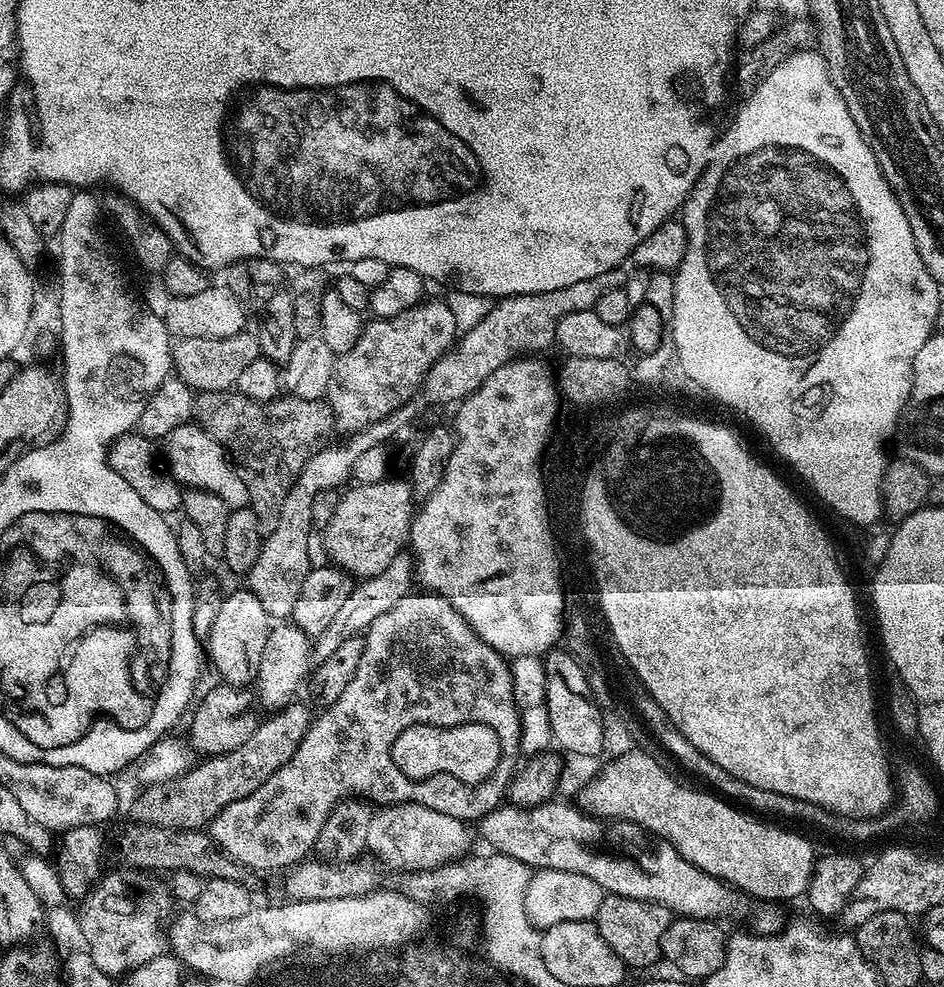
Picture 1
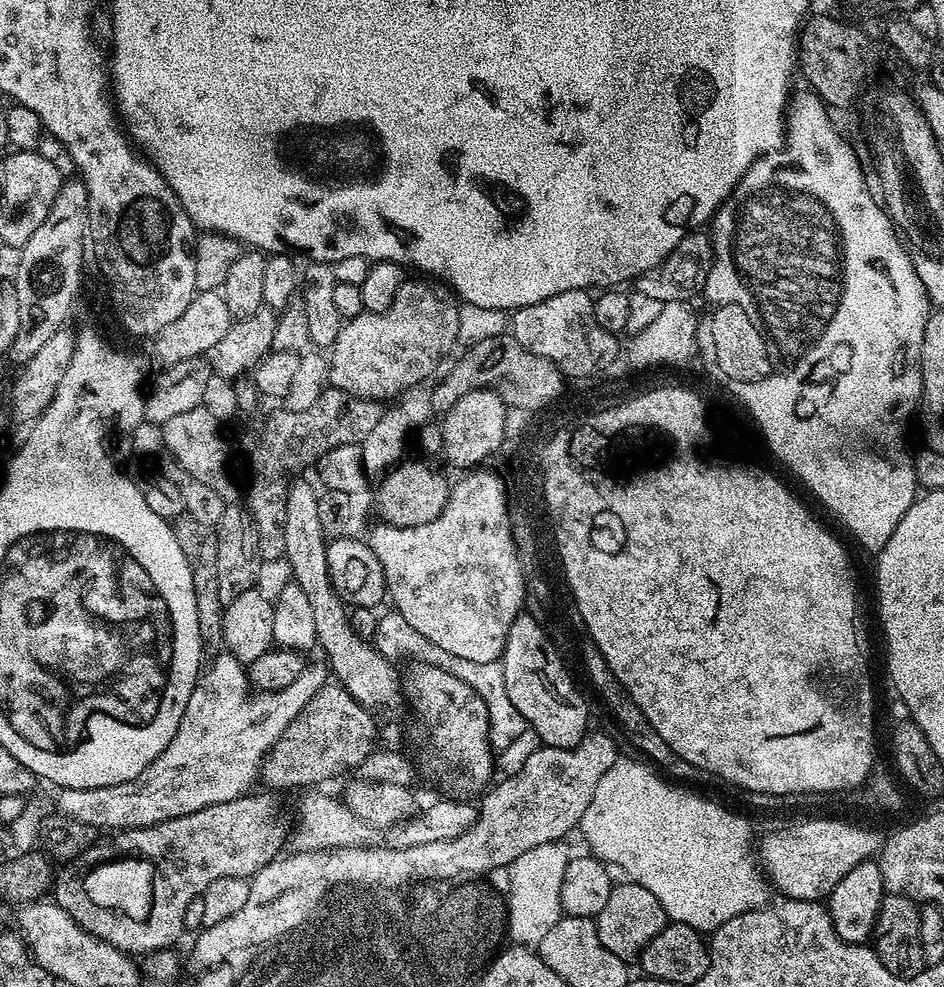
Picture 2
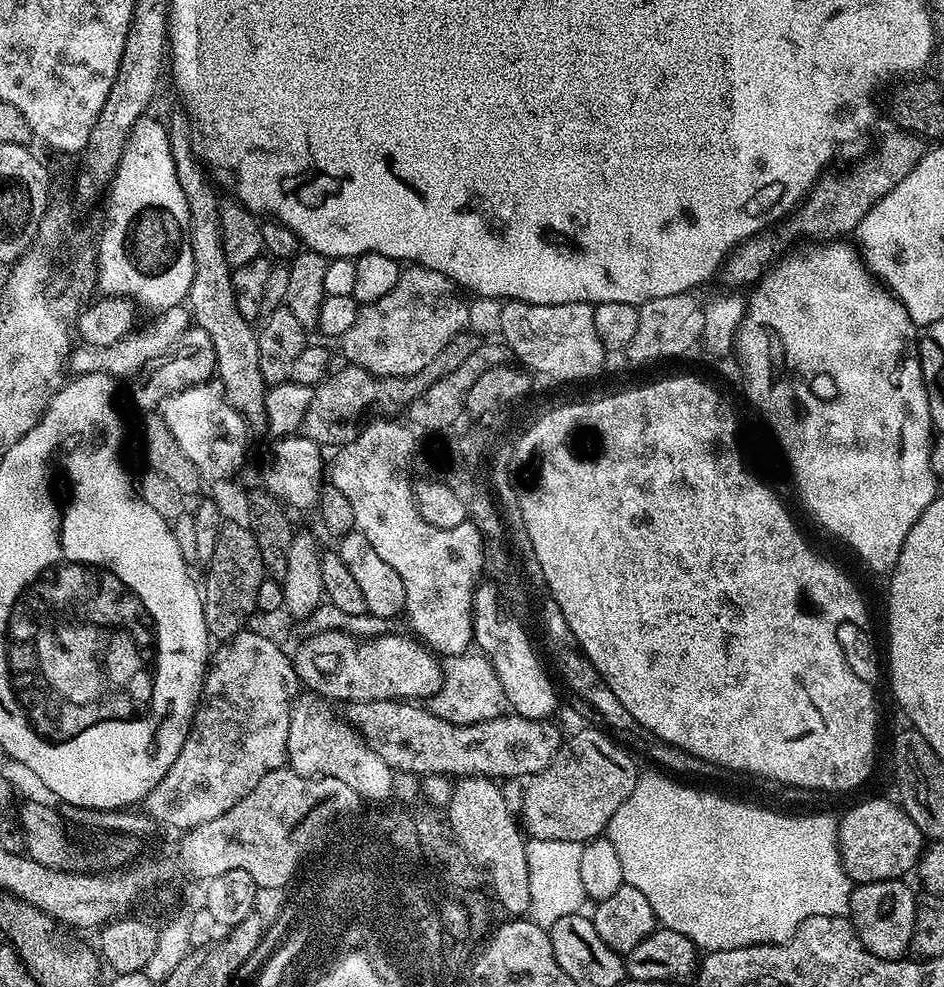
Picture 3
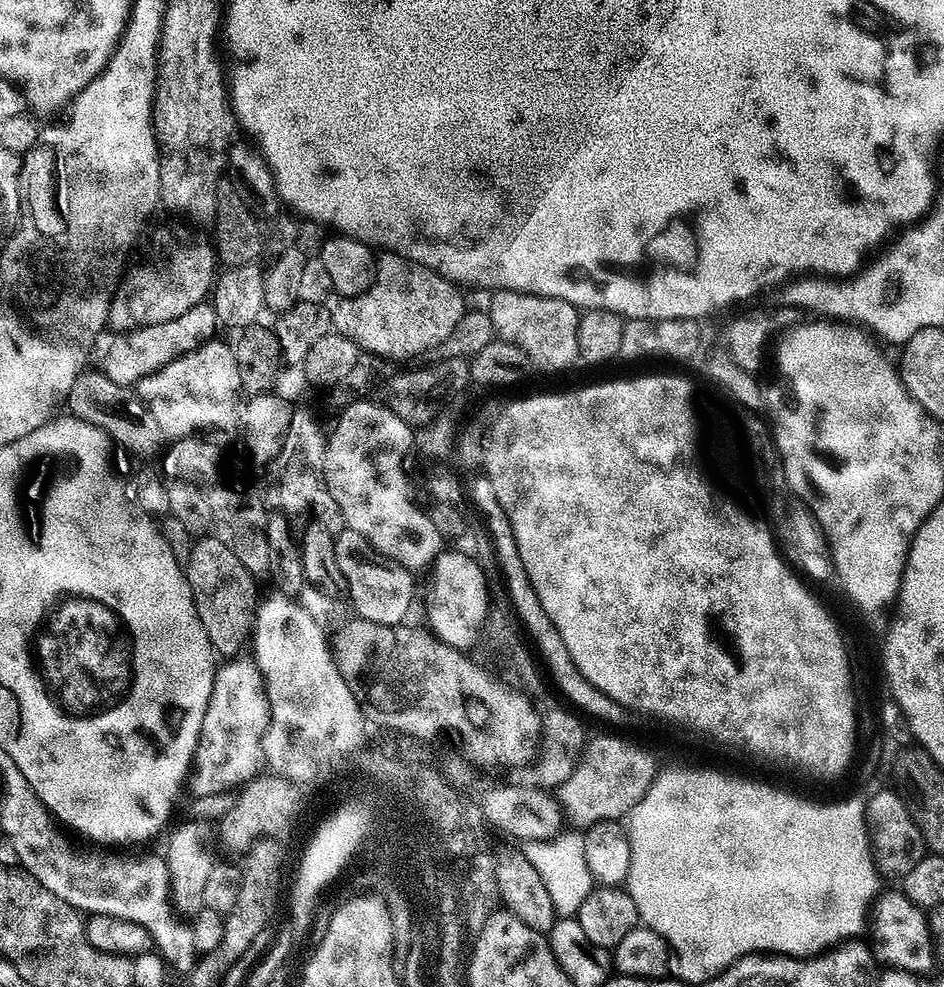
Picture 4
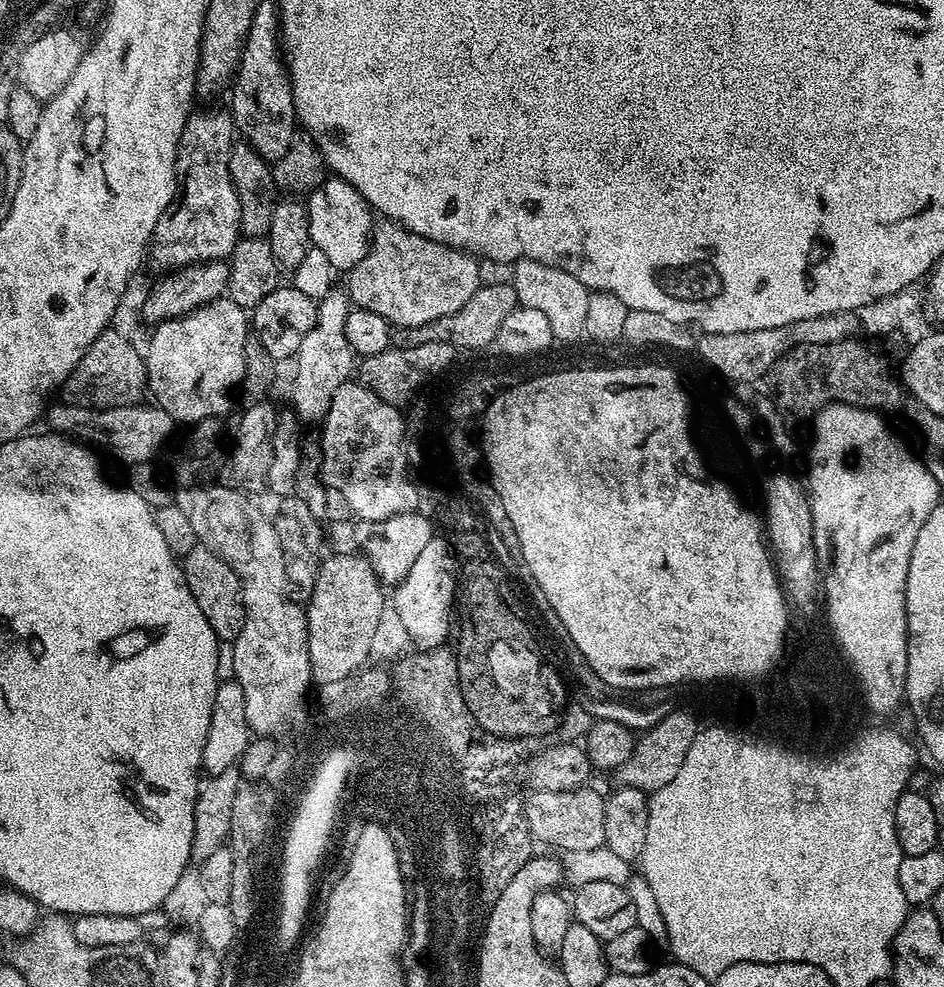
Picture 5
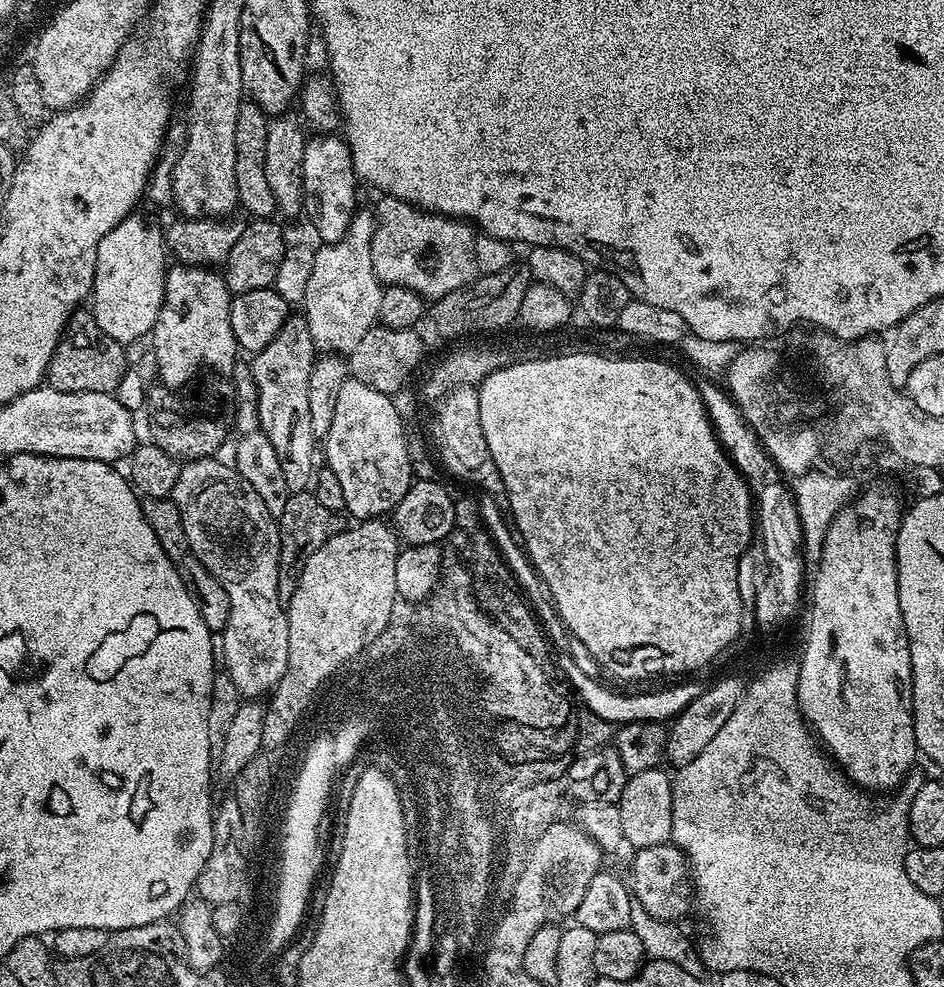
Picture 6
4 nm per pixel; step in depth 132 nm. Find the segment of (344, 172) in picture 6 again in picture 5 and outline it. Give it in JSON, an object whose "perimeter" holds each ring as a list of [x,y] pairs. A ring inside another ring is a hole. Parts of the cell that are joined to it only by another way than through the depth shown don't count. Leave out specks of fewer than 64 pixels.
{"perimeter":[[[339,178],[325,179],[319,189],[307,197],[306,211],[311,247],[322,250],[337,273],[347,274],[363,262],[372,243],[374,213],[352,184]]]}

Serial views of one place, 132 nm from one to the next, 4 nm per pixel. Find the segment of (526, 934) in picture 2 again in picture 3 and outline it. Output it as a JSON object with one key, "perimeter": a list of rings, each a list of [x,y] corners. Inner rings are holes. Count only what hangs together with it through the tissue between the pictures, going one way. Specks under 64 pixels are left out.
{"perimeter":[[[536,837],[529,839],[531,849],[540,848],[542,860],[536,854],[529,855],[528,869],[531,878],[530,918],[540,928],[551,929],[559,918],[577,915],[586,902],[585,886],[582,884],[582,850],[583,843],[572,841],[542,840]]]}

